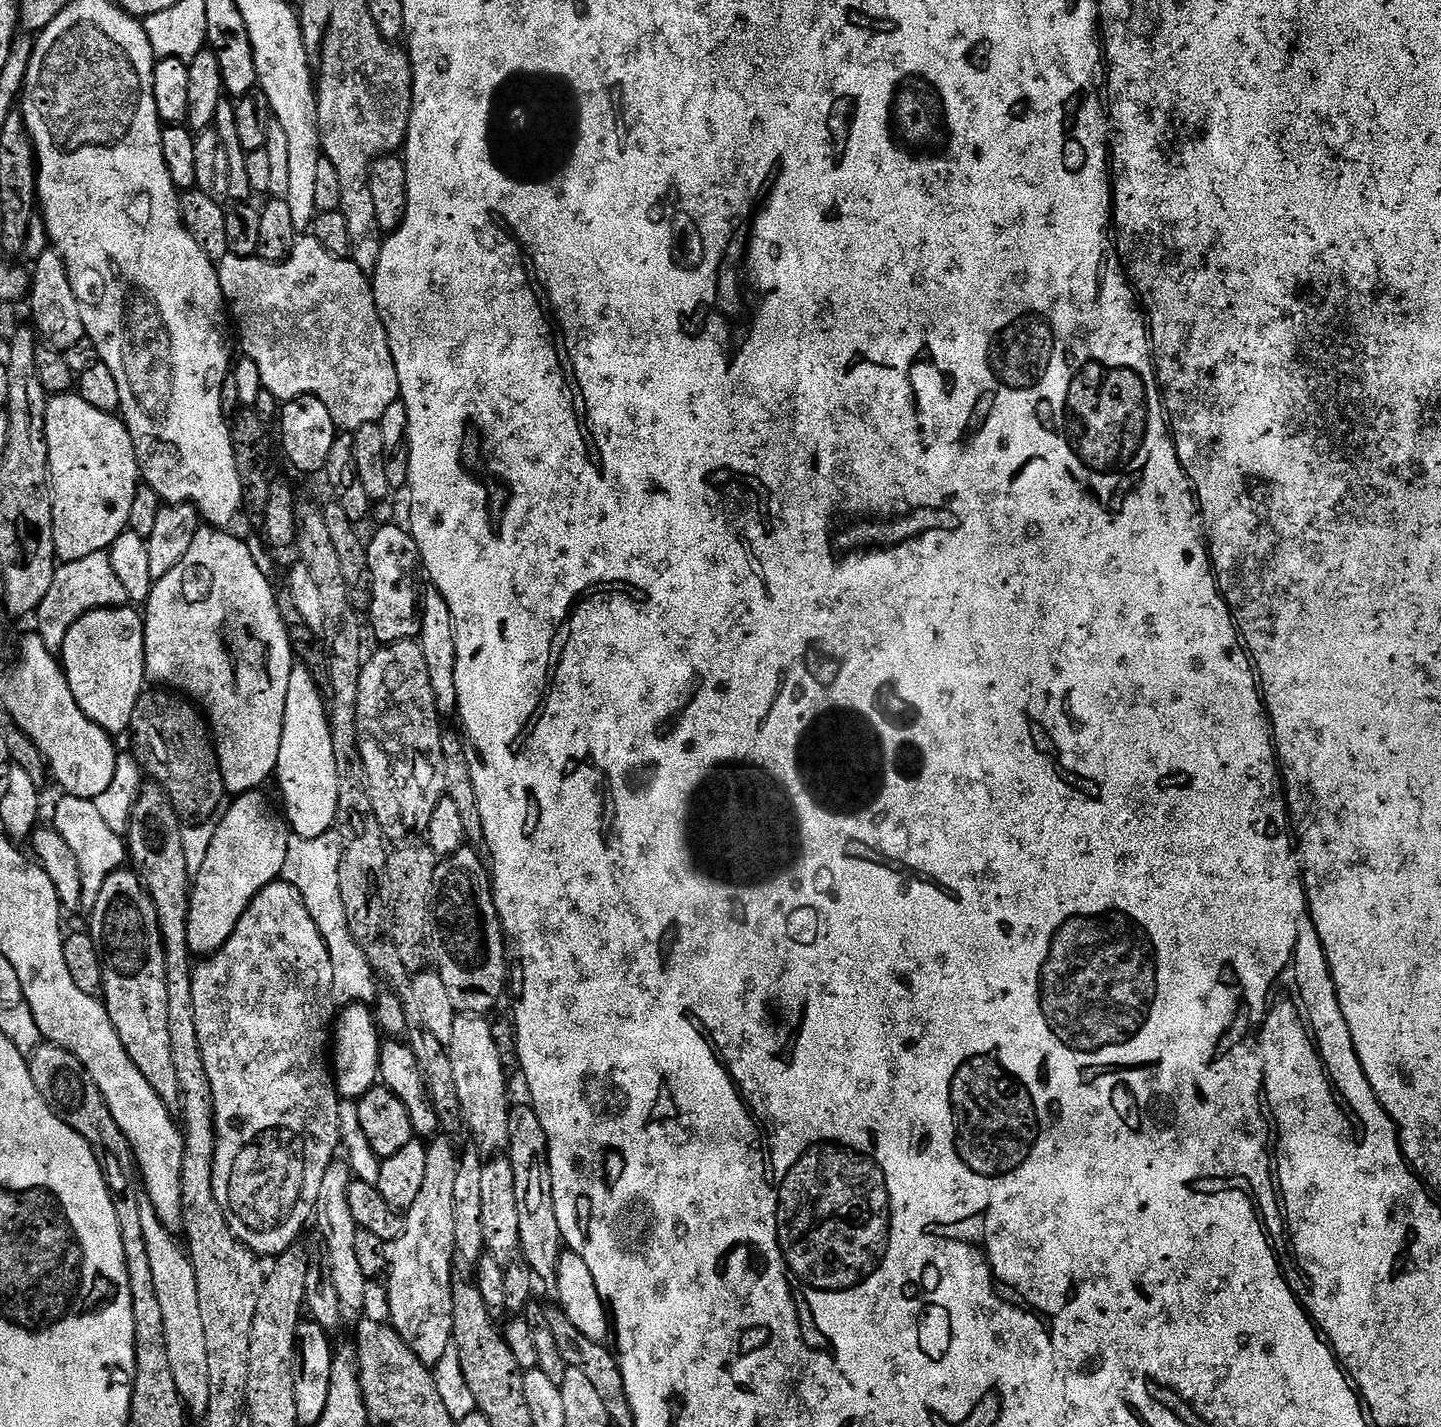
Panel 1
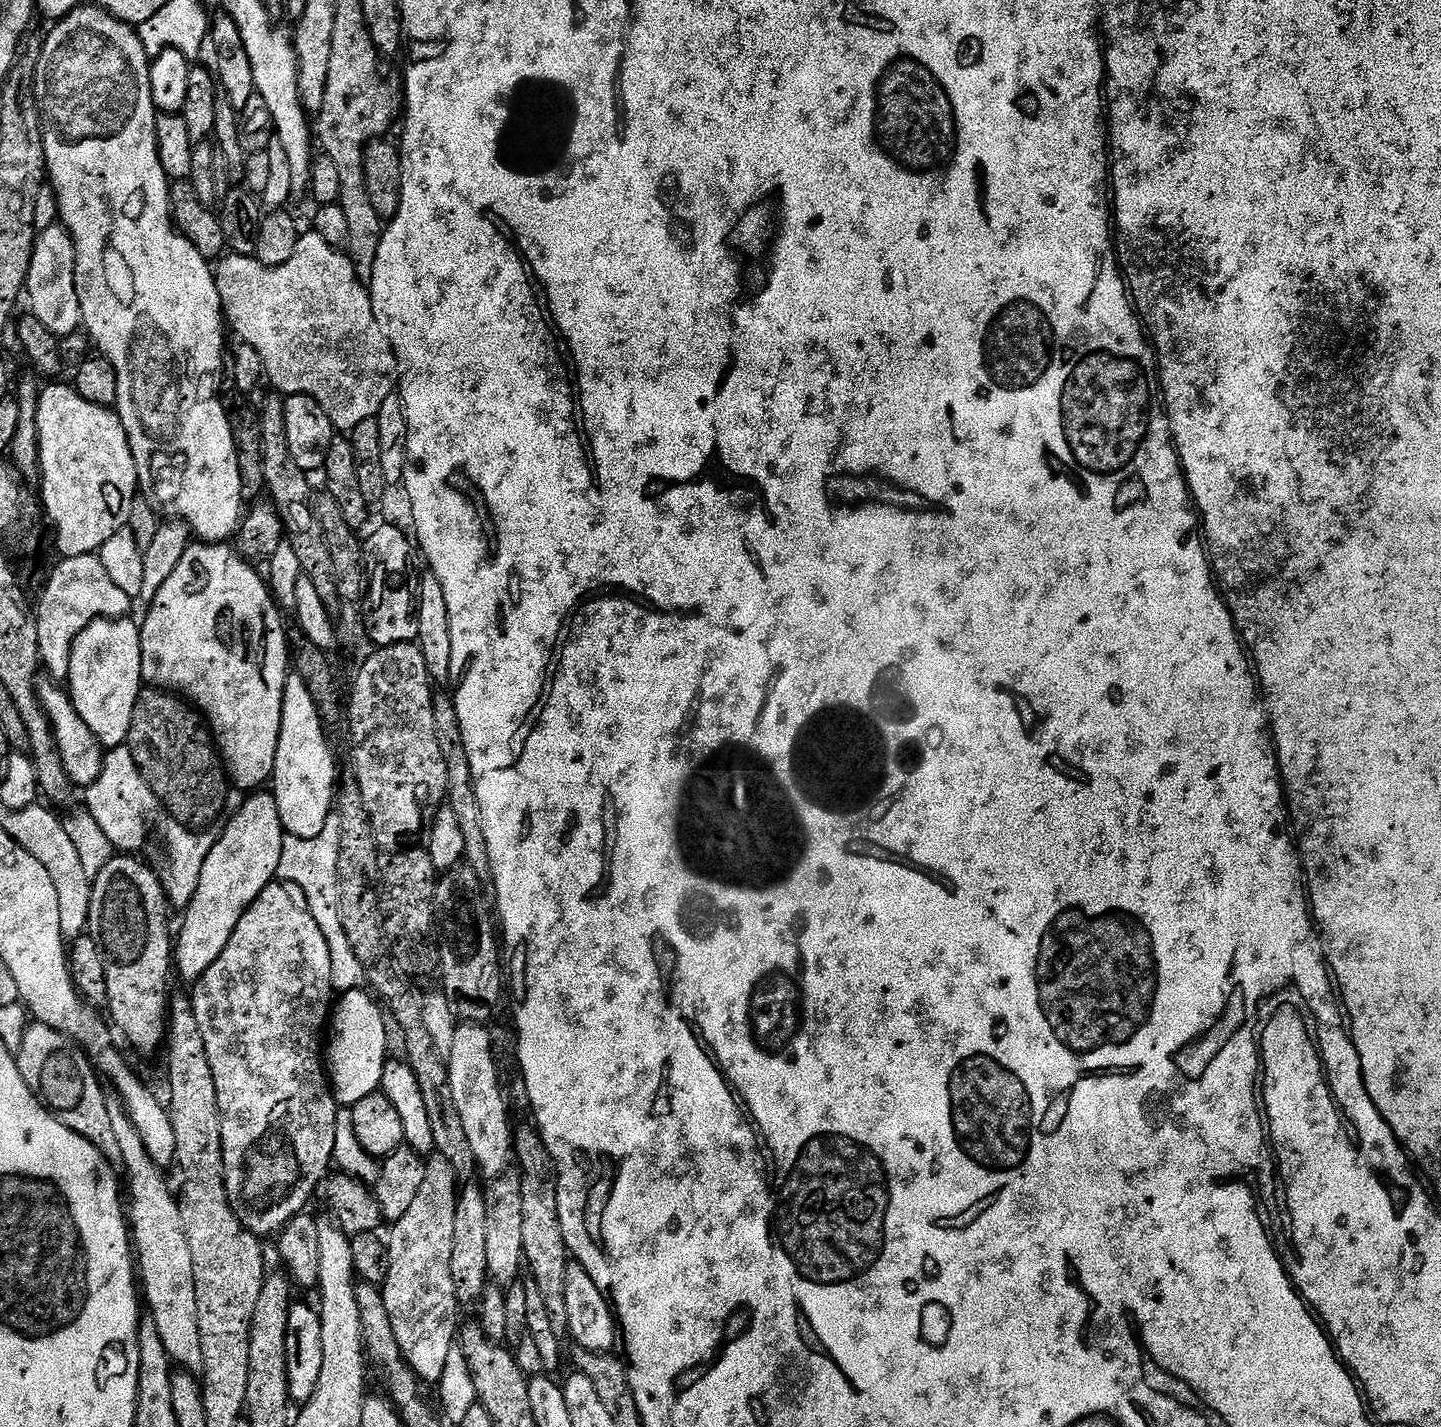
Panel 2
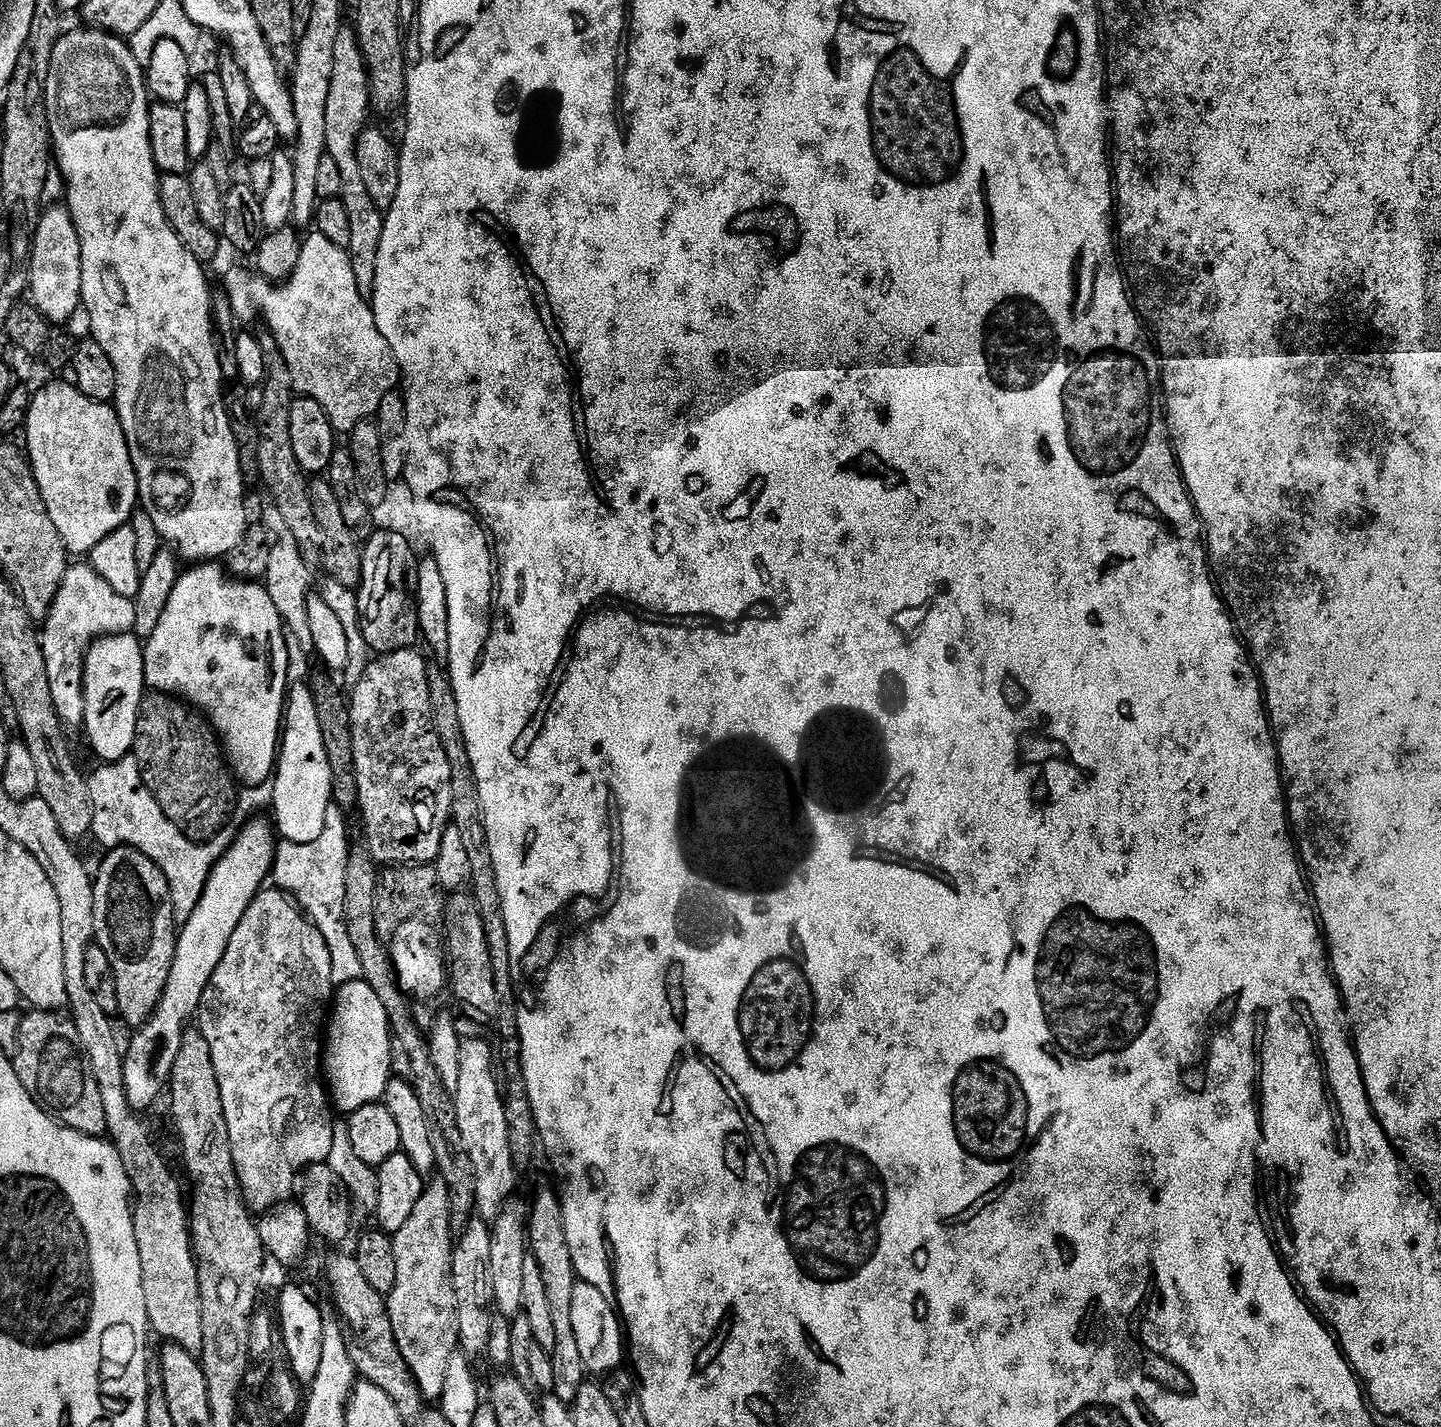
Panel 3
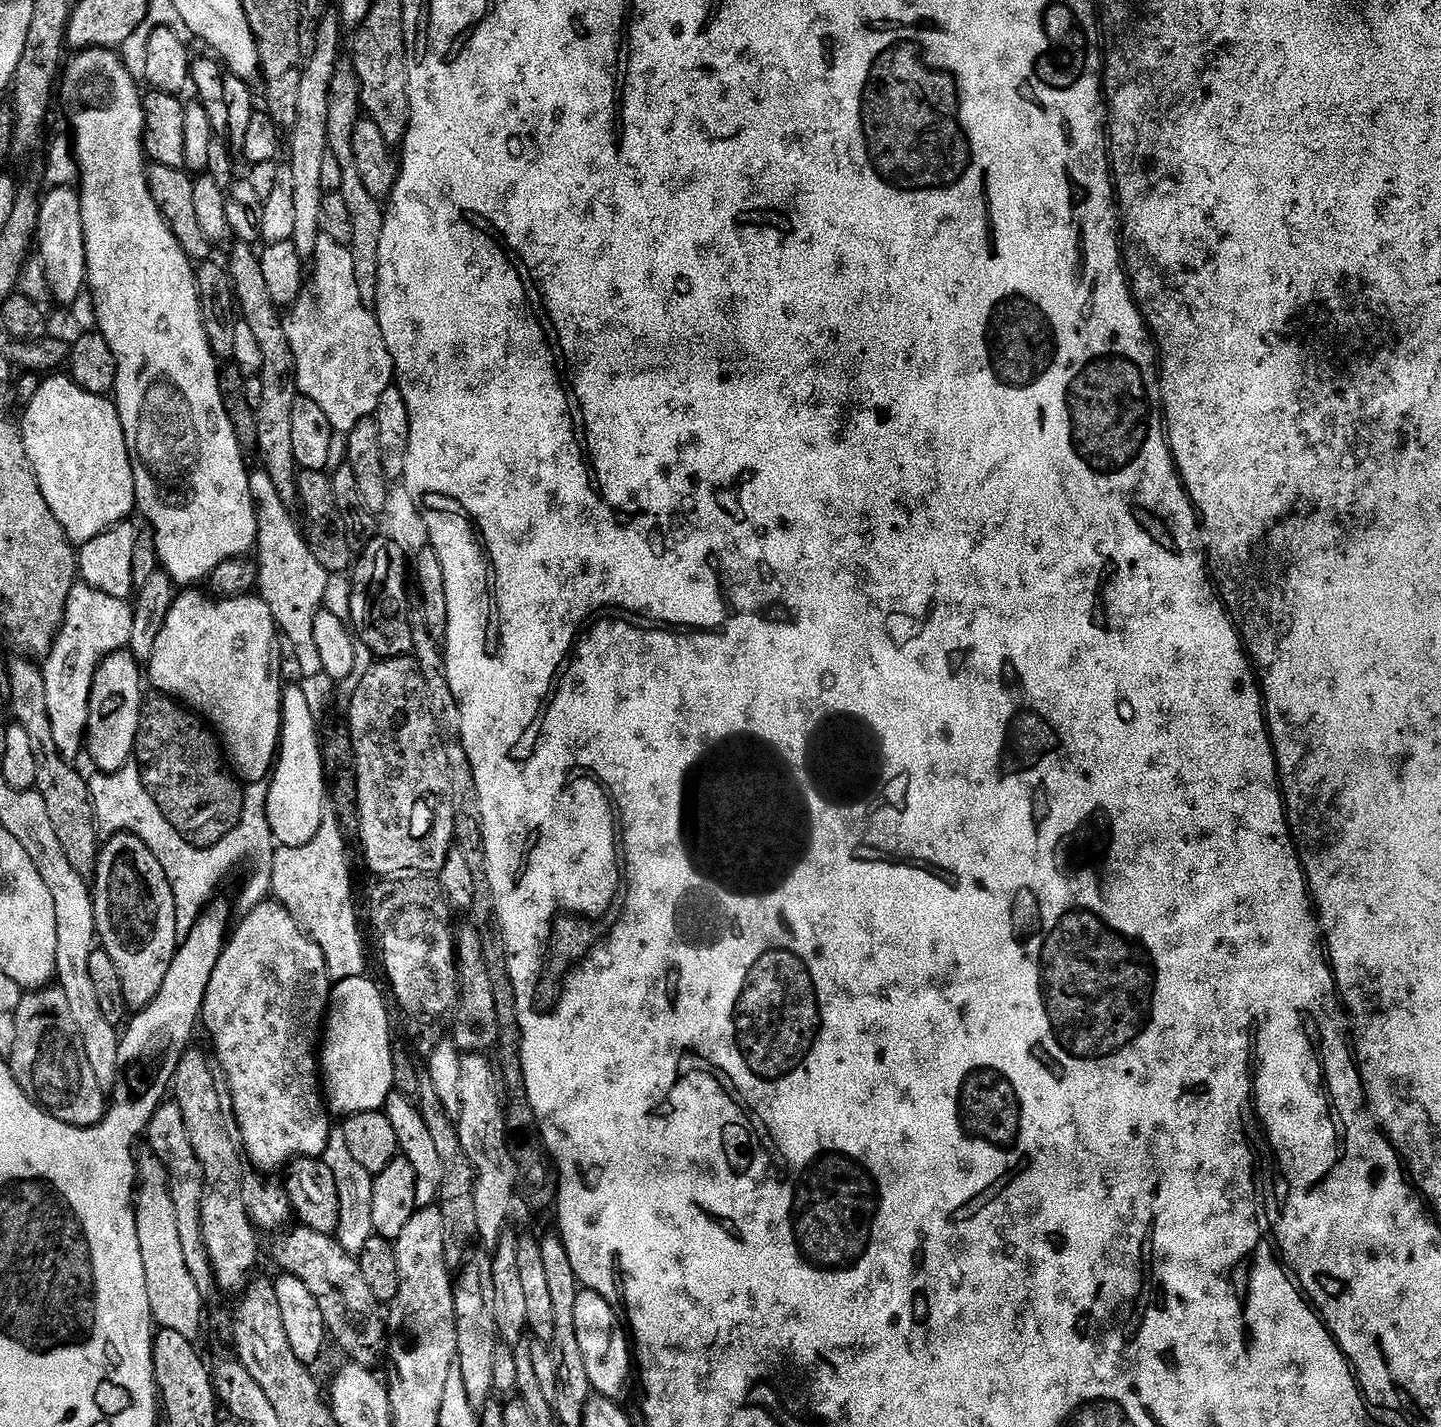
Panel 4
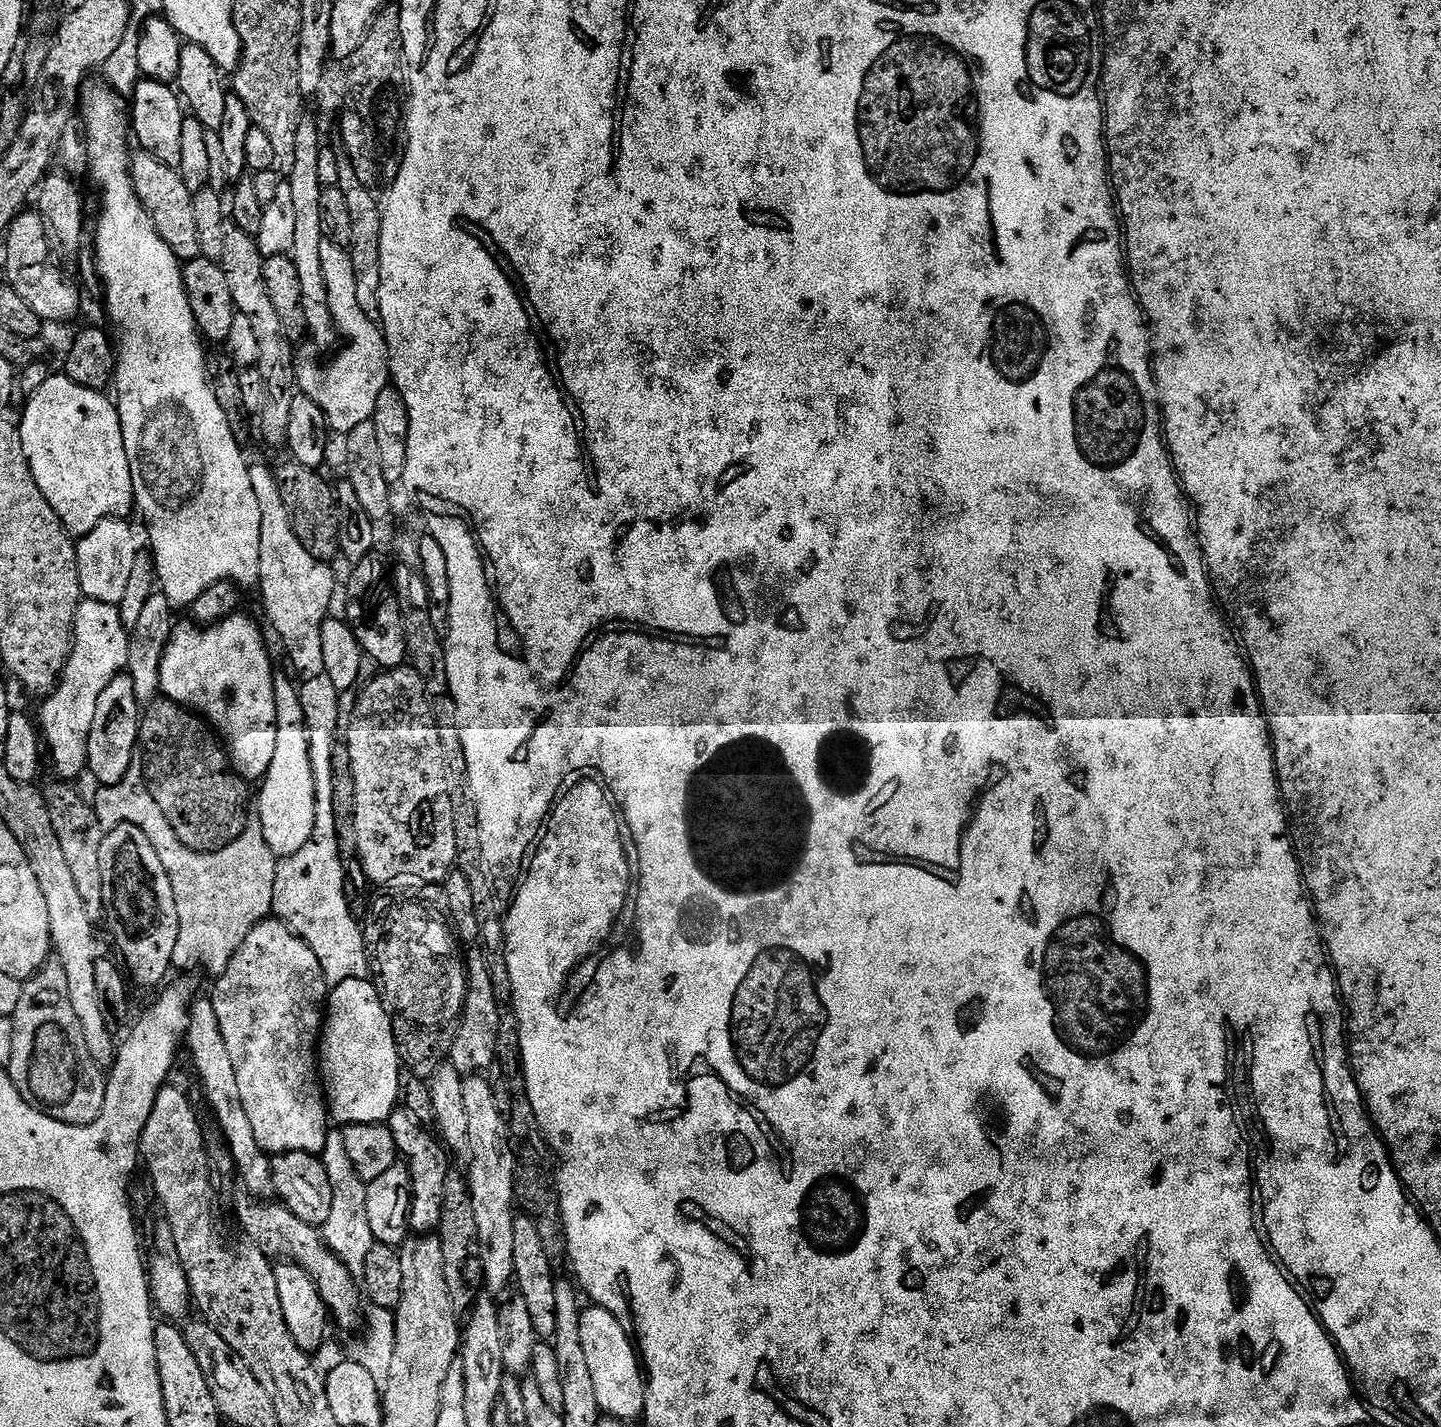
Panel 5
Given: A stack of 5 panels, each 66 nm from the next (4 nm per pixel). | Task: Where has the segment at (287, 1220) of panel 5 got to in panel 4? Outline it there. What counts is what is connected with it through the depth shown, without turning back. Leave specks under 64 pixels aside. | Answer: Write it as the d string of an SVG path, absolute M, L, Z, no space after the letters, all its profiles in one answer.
M303 1226L289 1227L276 1237L272 1244L273 1262L280 1267L281 1273L298 1278L298 1282L303 1282L306 1290L314 1294L314 1302L318 1302L318 1310L322 1310L331 1343L336 1343L351 1363L364 1368L376 1366L383 1356L385 1359L390 1344L386 1316L362 1275L359 1259L348 1253L336 1236L318 1234L318 1230Z

